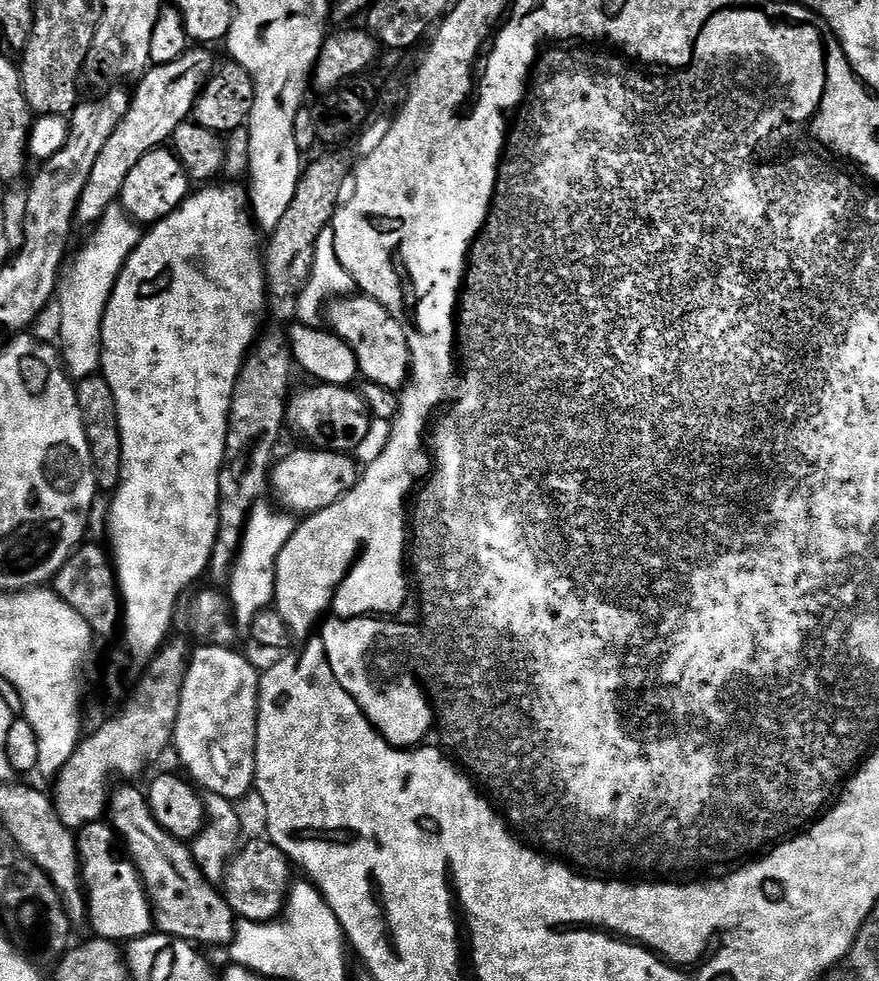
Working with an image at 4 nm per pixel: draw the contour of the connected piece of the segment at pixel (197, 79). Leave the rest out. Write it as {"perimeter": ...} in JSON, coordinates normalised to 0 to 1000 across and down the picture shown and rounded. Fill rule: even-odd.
{"perimeter":[[[232,47],[215,48],[201,61],[173,65],[158,78],[159,87],[155,95],[149,95],[143,116],[139,124],[134,124],[134,133],[130,133],[121,149],[116,149],[116,157],[111,157],[111,165],[107,165],[107,173],[98,185],[98,194],[93,194],[93,202],[86,211],[88,229],[109,229],[121,214],[135,205],[137,195],[148,173],[152,173],[152,169],[157,169],[166,157],[190,148],[198,133],[203,133],[203,128],[217,119],[218,109],[243,72],[241,57],[237,53],[240,52]]]}

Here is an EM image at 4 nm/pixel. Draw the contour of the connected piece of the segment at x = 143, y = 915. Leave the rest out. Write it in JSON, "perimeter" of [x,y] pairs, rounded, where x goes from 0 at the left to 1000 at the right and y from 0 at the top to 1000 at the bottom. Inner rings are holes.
{"perimeter":[[[110,838],[90,845],[86,852],[86,865],[91,867],[93,897],[98,902],[98,934],[102,942],[105,938],[105,946],[109,949],[106,951],[116,958],[144,960],[167,954],[174,949],[173,919],[168,915],[167,907],[164,906],[164,900],[159,898],[159,889],[155,886],[154,879],[146,872],[126,839]]]}

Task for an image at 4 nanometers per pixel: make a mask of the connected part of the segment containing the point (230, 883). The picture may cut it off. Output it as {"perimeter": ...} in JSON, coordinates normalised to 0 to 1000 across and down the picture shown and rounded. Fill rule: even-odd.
{"perimeter":[[[307,858],[299,859],[279,859],[259,878],[255,889],[253,908],[273,938],[308,940],[315,937],[325,925],[328,910],[334,900],[334,882],[325,870]]]}

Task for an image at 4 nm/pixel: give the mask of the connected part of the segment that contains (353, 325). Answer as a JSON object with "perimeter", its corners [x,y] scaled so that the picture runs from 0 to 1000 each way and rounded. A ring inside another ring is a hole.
{"perimeter":[[[397,300],[372,311],[371,330],[381,343],[398,353],[410,374],[408,382],[414,383],[415,388],[433,391],[436,396],[458,397],[466,383],[469,362],[460,345],[460,334],[439,312],[413,300]]]}

